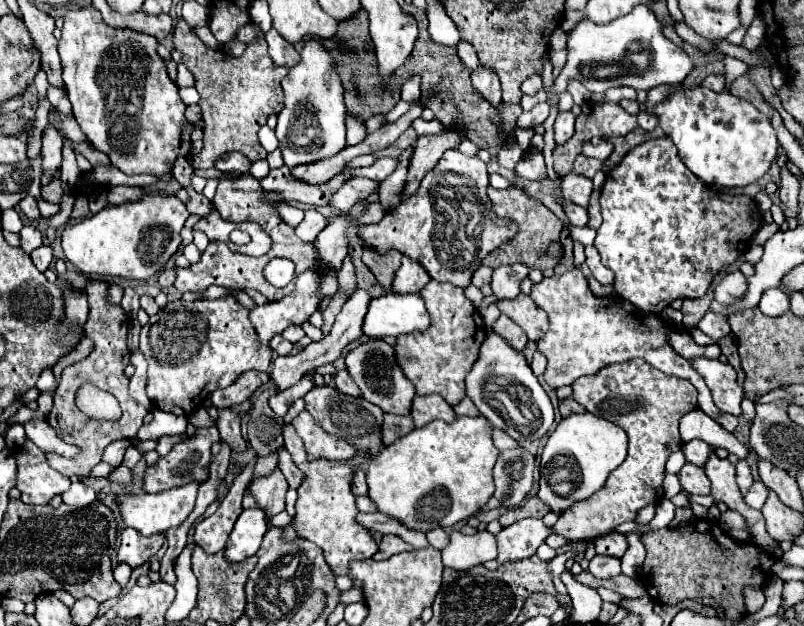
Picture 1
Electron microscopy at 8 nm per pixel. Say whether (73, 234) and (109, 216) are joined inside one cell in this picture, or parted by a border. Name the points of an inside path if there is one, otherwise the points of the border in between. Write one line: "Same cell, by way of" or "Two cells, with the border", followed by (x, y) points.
Same cell, by way of (91, 226)

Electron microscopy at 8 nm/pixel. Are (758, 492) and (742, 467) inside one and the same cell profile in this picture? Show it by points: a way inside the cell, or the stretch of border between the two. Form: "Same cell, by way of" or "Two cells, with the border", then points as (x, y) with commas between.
Two cells, with the border (744, 498), (748, 494), (749, 488), (755, 482)

